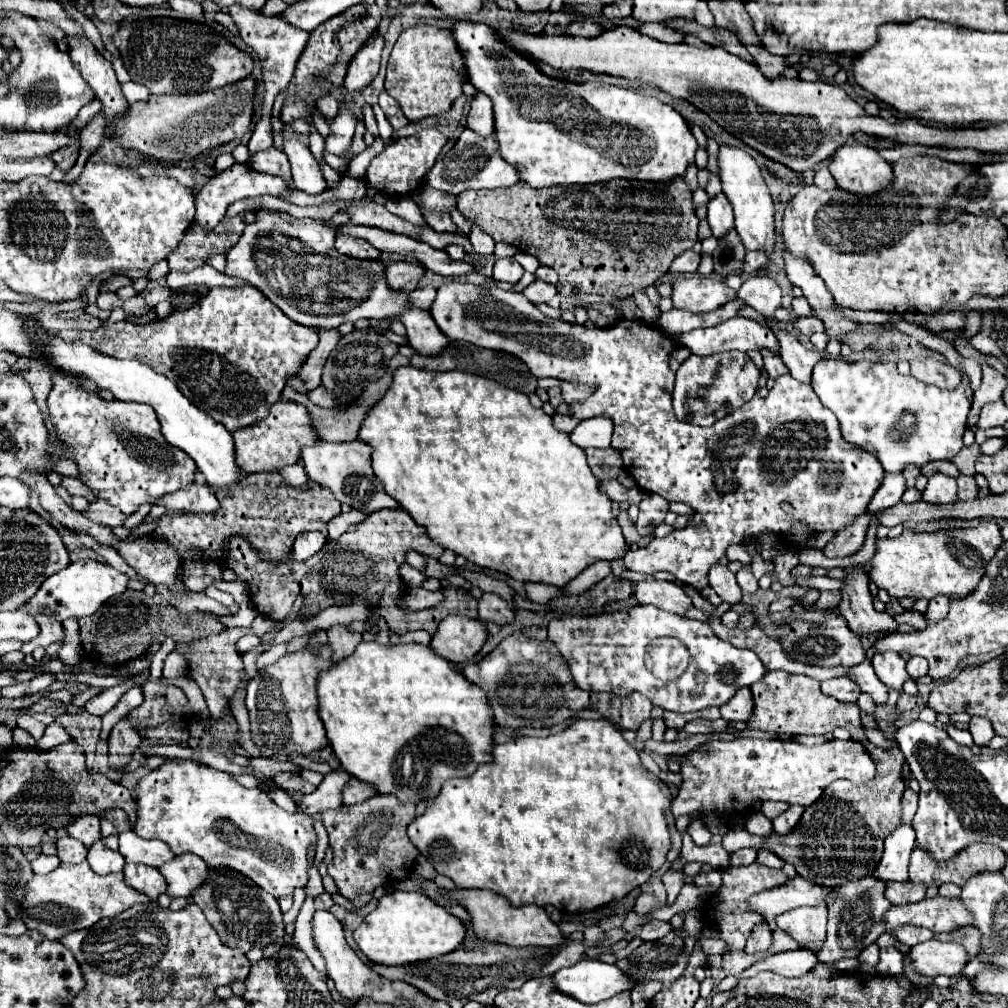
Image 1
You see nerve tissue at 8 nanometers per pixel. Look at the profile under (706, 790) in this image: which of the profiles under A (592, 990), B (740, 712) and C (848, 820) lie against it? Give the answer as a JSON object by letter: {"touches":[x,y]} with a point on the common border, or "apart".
{"A":"apart","B":"apart","C":{"touches":[847,779]}}

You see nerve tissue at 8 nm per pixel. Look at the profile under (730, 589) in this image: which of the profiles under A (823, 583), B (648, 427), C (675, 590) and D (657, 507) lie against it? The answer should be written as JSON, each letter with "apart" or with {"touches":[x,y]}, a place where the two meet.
{"A":"apart","B":{"touches":[707,573]},"C":"apart","D":"apart"}

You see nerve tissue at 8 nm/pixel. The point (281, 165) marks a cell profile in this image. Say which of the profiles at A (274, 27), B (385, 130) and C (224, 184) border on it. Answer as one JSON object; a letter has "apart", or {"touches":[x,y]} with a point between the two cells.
{"A":{"touches":[261,149]},"B":"apart","C":{"touches":[269,173]}}

